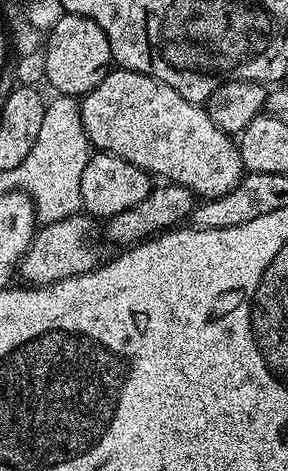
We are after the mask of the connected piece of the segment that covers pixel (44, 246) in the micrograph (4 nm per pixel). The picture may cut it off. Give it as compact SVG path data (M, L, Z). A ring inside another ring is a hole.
M81 211L61 221L55 221L49 225L40 225L32 237L26 255L20 260L18 266L19 276L21 278L24 276L28 280L25 282L29 286L35 287L38 285L53 285L55 281L61 281L67 277L77 277L96 268L97 265L101 264L102 256L100 257L100 249L96 246L95 239L92 238L92 224L94 224L93 218Z

